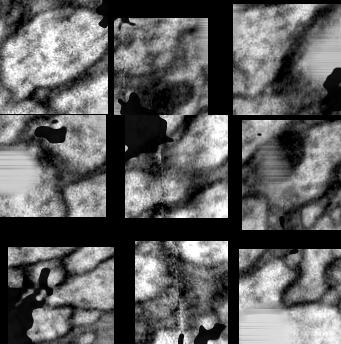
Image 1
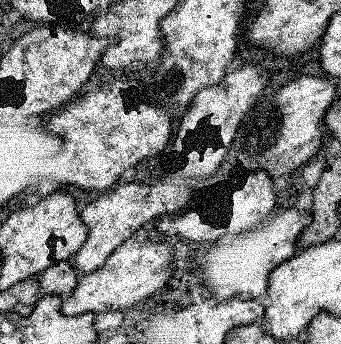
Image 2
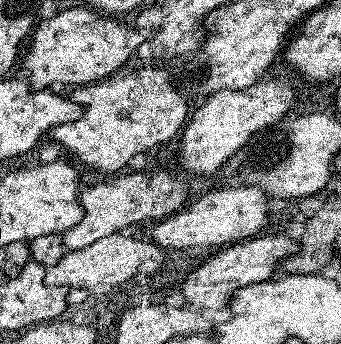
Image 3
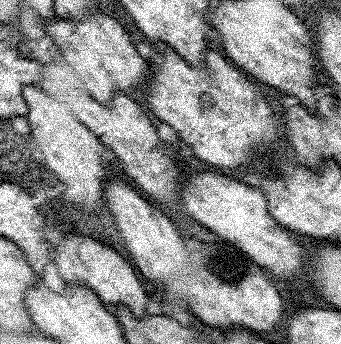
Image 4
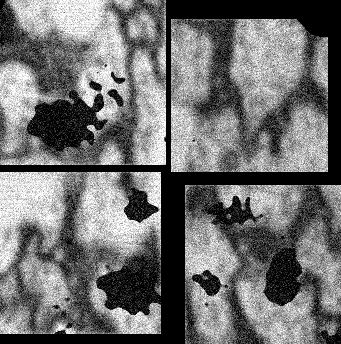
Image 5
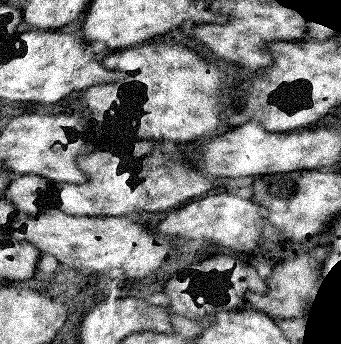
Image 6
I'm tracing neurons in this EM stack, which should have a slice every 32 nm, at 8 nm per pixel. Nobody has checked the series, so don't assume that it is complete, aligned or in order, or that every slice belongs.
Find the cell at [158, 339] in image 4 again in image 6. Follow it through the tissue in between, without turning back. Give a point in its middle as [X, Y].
[291, 291]

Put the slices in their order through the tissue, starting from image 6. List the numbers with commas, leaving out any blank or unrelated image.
6, 5, 4, 3, 2, 1

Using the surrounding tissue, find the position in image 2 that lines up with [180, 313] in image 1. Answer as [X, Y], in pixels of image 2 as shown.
[193, 290]

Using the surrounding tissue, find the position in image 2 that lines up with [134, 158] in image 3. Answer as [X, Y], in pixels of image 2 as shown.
[129, 170]

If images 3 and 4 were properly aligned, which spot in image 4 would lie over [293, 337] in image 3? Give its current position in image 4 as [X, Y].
[59, 340]

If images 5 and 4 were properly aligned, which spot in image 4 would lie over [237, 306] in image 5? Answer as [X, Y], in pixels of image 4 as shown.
[289, 229]

